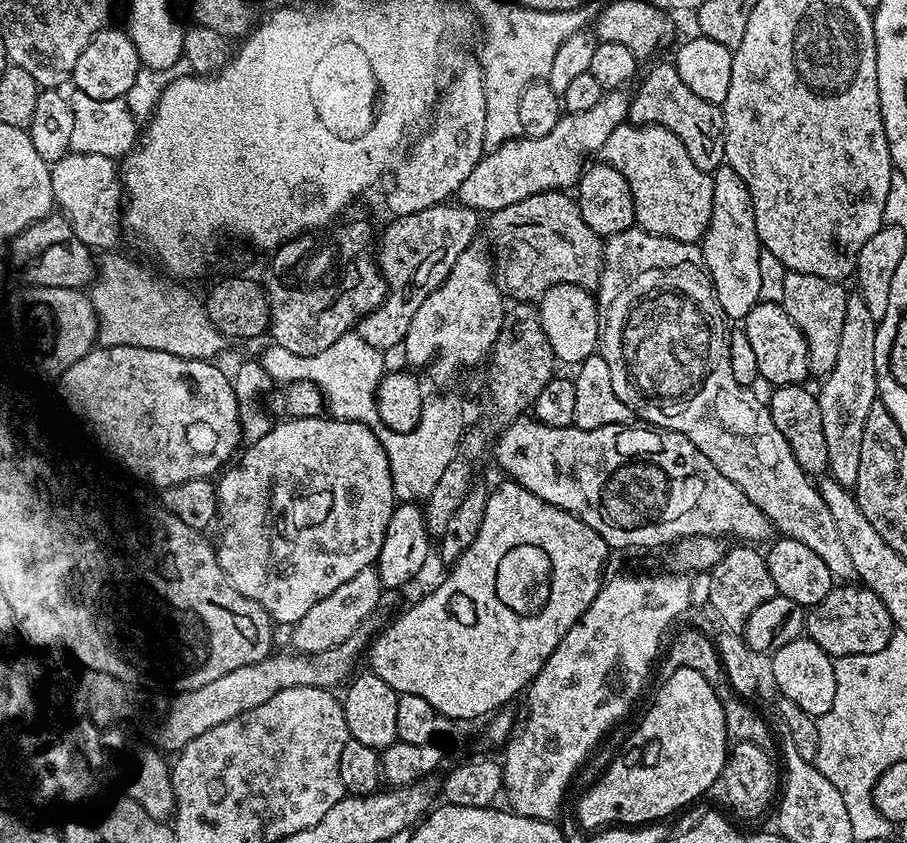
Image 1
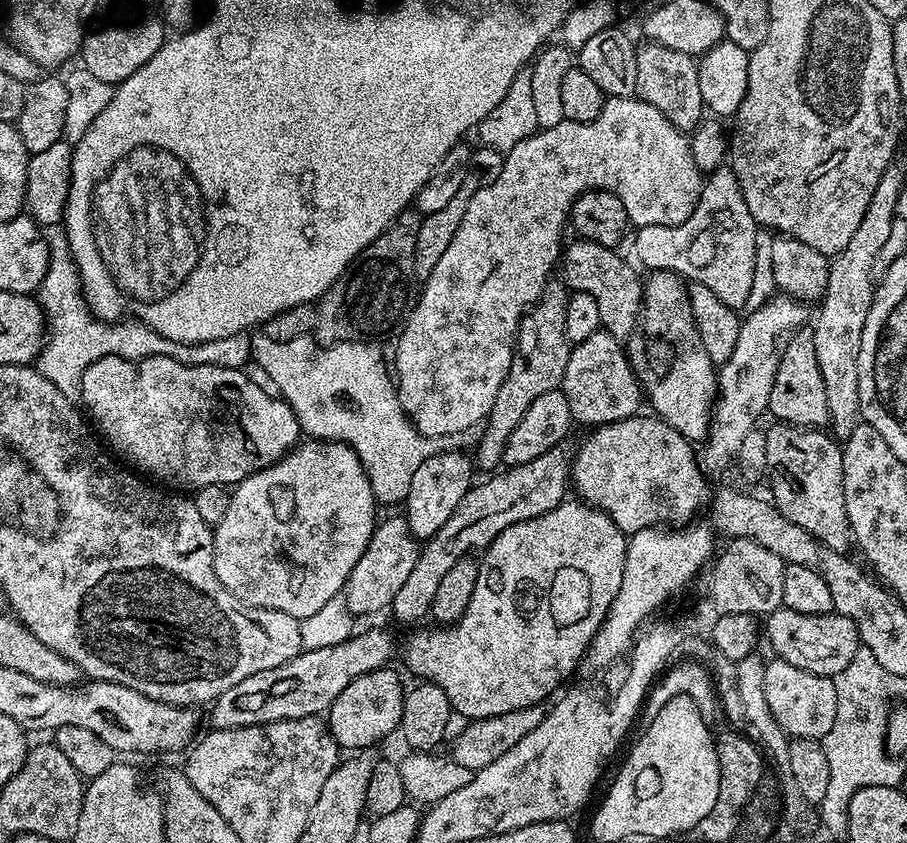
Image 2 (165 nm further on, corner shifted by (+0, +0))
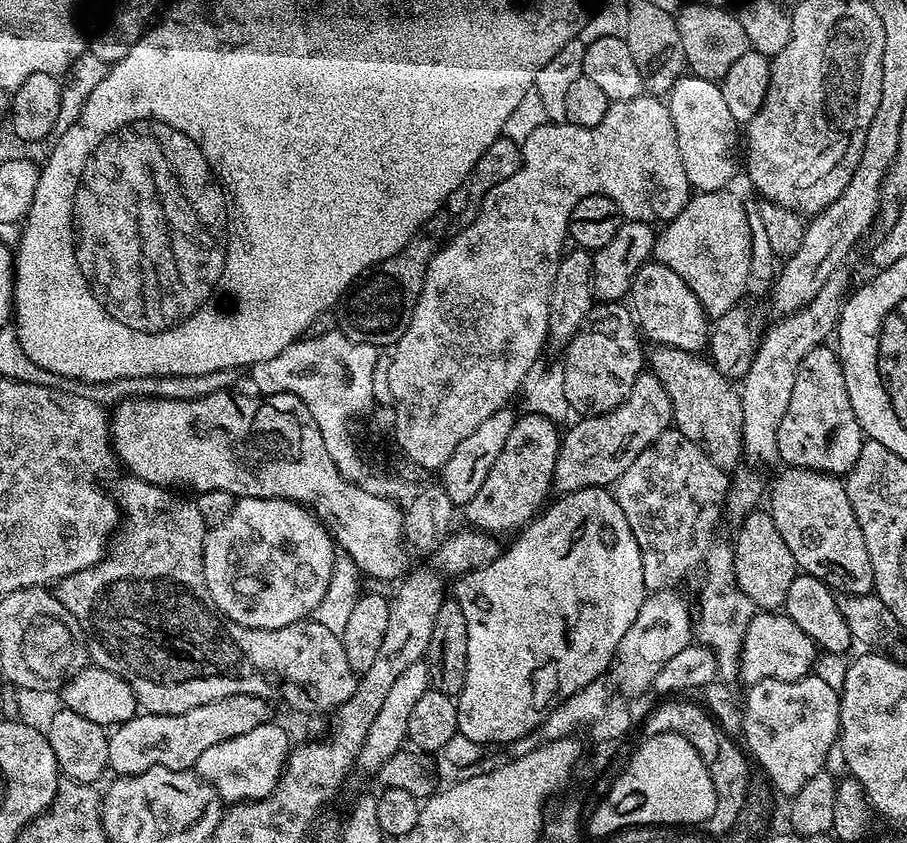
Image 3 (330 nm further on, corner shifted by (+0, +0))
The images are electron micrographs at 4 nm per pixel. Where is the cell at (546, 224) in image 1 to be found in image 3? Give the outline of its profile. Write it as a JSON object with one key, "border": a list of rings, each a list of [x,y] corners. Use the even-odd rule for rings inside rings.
{"border":[[[656,346],[647,353],[646,360],[650,365],[650,371],[658,378],[658,382],[662,382],[664,392],[670,398],[672,424],[679,432],[686,434],[686,438],[690,438],[690,442],[694,442],[701,448],[710,458],[710,462],[714,462],[714,466],[725,470],[735,469],[737,467],[735,464],[744,456],[744,439],[742,438],[744,419],[742,418],[739,387],[728,377],[722,375],[713,366],[711,359],[695,352]]]}

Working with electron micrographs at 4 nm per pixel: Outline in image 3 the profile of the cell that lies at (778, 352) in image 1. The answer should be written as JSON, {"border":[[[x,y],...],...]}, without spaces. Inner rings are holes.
{"border":[[[828,347],[810,350],[810,354],[802,358],[802,366],[798,366],[790,406],[786,410],[786,418],[782,418],[778,426],[778,454],[787,467],[809,468],[843,477],[854,466],[854,462],[858,462],[858,450],[862,450],[866,437],[854,414],[854,406],[850,406],[850,394],[846,394],[846,378],[837,349]]]}

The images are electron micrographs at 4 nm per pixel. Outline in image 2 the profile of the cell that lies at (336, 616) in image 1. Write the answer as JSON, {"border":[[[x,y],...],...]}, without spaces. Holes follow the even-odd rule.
{"border":[[[403,515],[388,516],[385,520],[383,517],[372,532],[367,550],[362,558],[358,558],[358,566],[350,570],[350,578],[344,583],[342,595],[350,612],[360,617],[367,612],[380,612],[383,608],[385,611],[391,605],[394,594],[398,594],[398,589],[406,582],[410,570],[414,570],[414,562],[418,562],[420,550],[421,545]]]}

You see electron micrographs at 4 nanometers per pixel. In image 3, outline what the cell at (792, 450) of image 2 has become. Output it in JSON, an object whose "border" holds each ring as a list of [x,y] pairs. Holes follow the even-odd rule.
{"border":[[[785,467],[783,471],[770,484],[770,511],[778,534],[782,534],[786,546],[790,546],[790,554],[794,554],[797,569],[816,576],[839,593],[869,595],[876,587],[876,579],[866,550],[866,538],[862,538],[862,526],[854,518],[854,506],[850,506],[844,480],[809,468]]]}

